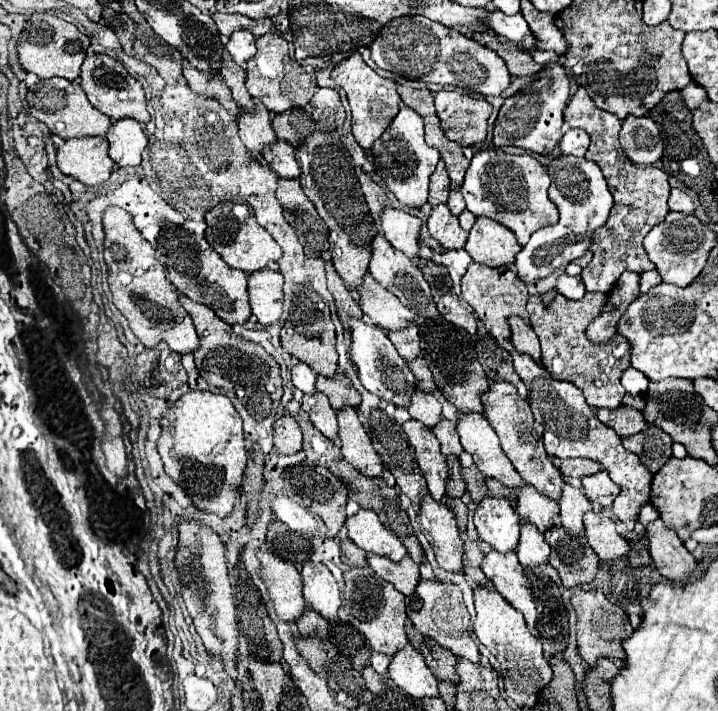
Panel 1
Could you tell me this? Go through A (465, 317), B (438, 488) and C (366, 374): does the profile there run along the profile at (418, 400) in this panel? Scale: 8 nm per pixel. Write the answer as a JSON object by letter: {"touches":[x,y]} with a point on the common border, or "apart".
{"A":"apart","B":{"touches":[422,423]},"C":{"touches":[409,397]}}

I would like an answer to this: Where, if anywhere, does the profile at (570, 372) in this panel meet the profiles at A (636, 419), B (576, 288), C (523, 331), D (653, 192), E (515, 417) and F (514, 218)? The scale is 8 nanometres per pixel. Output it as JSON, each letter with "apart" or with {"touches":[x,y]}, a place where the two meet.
{"A":{"touches":[608,407]},"B":{"touches":[571,299]},"C":{"touches":[537,337]},"D":{"touches":[597,291]},"E":"apart","F":"apart"}

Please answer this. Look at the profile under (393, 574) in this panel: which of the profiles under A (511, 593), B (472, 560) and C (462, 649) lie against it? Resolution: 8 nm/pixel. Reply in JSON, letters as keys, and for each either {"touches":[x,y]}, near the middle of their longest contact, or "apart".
{"A":"apart","B":"apart","C":{"touches":[415,587]}}

